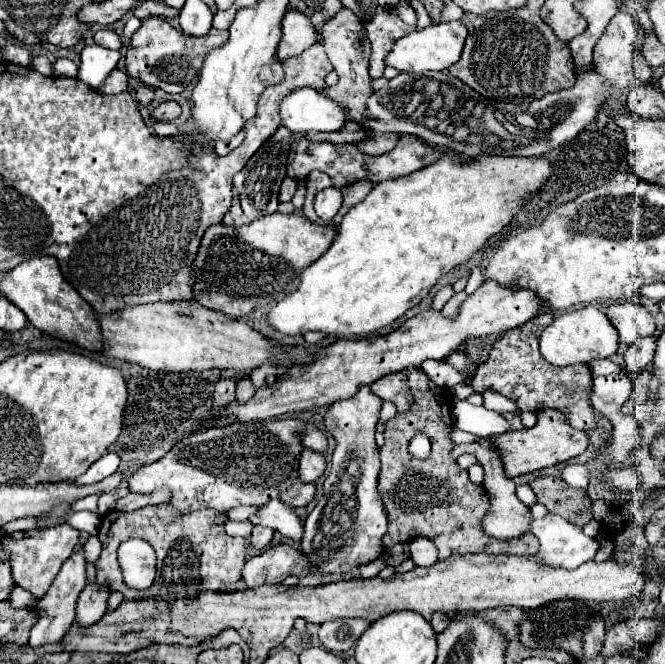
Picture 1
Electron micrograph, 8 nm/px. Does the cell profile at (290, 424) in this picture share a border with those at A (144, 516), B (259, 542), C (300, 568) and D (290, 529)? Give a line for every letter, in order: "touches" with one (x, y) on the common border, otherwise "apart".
A: touches (192, 511)
B: apart
C: apart
D: touches (278, 499)

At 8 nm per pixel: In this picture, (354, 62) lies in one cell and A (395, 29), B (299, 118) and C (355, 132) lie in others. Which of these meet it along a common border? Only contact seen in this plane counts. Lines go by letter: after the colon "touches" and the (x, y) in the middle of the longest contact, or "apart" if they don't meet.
A: touches (370, 50)
B: touches (336, 103)
C: touches (355, 122)

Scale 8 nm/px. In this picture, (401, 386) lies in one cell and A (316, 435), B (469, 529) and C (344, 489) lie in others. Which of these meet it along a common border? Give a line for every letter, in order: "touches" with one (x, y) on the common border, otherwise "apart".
A: apart
B: touches (410, 393)
C: touches (375, 395)

